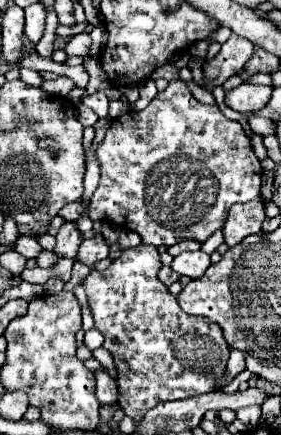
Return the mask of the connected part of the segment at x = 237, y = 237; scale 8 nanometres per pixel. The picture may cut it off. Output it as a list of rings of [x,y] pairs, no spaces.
[[[253,199],[251,203],[239,203],[229,209],[229,217],[223,225],[225,243],[229,247],[237,245],[243,237],[261,233],[261,223],[265,219],[263,199]]]

